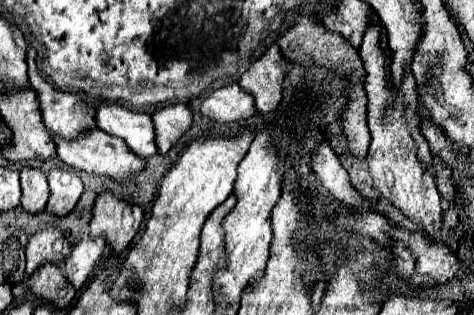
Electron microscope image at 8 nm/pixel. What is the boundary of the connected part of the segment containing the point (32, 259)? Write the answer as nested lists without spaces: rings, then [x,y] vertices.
[[[47,227],[45,231],[35,233],[27,243],[27,271],[25,277],[31,277],[41,265],[53,263],[61,265],[71,253],[71,245],[61,235],[59,229]]]

